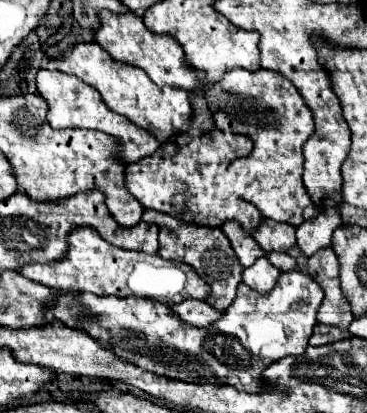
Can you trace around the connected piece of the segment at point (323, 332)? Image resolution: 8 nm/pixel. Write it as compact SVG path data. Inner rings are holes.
M317 323L315 329L313 329L313 335L309 339L311 345L327 345L327 343L335 343L335 341L343 341L343 339L349 339L351 333L349 331L343 331L339 327L331 327L331 325L321 325Z

